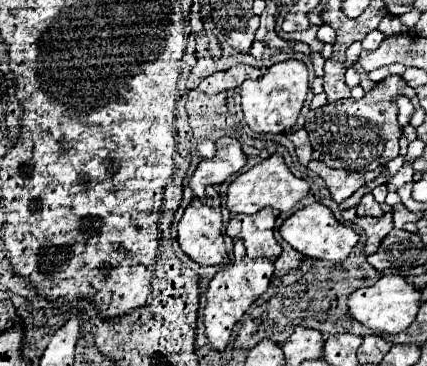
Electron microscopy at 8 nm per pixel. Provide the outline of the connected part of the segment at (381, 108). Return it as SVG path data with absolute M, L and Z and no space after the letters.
M388 77L376 85L374 91L366 93L360 101L342 99L338 103L328 103L320 109L312 109L306 117L304 129L310 135L310 143L314 149L314 159L324 161L332 169L346 171L372 171L390 159L398 157L398 139L402 129L396 119L396 103L394 99L400 95L400 89L406 83L402 77Z

